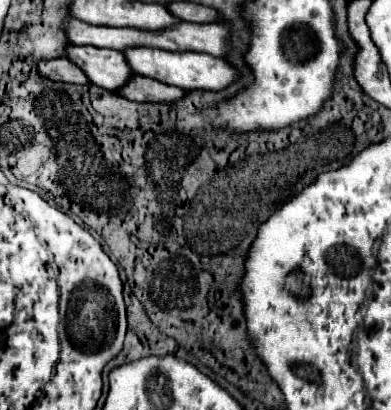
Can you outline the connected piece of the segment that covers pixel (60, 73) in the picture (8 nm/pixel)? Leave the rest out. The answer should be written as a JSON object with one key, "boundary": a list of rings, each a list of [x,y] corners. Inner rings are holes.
{"boundary":[[[54,58],[54,60],[40,60],[38,62],[38,74],[56,80],[56,82],[72,82],[72,84],[90,84],[88,78],[82,74],[78,66],[68,62],[66,58]]]}

